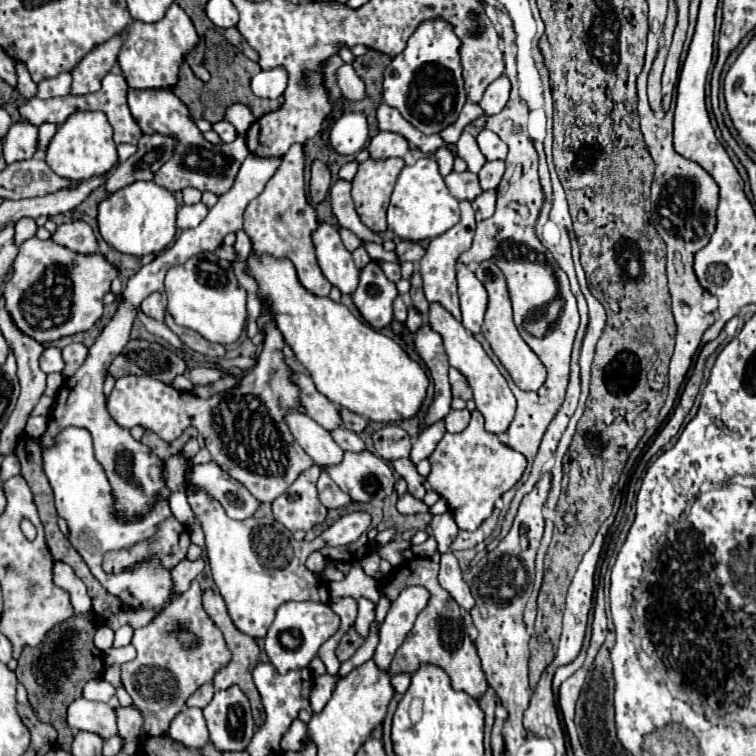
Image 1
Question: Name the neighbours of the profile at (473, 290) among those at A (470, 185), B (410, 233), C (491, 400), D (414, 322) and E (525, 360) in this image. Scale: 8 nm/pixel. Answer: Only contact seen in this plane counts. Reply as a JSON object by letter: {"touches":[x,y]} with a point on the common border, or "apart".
{"A":"apart","B":"apart","C":{"touches":[465,328]},"D":"apart","E":{"touches":[487,296]}}

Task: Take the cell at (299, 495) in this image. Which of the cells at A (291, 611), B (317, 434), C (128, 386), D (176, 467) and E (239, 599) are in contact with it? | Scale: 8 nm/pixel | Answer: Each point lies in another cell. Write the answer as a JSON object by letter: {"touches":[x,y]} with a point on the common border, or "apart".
{"A":"apart","B":{"touches":[318,466]},"C":{"touches":[293,481]},"D":"apart","E":{"touches":[283,524]}}

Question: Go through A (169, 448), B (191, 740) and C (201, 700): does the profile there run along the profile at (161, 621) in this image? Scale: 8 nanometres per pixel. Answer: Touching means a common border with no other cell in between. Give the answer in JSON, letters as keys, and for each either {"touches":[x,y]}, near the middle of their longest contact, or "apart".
{"A":"apart","B":{"touches":[173,719]},"C":{"touches":[195,691]}}

